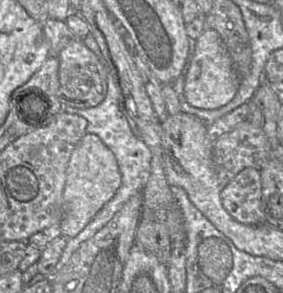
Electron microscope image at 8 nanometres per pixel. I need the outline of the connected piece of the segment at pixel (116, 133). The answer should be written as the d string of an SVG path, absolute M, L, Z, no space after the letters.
M90 33L81 41L107 68L107 94L102 103L96 107L80 109L67 106L63 107L63 111L83 117L87 121L86 132L97 135L105 146L114 154L121 174L121 185L115 195L98 211L79 234L75 237L66 239L65 248L56 264L55 271L60 271L79 246L105 226L132 196L140 192L142 193L150 175L151 151L143 141L133 134L126 117L120 109L120 89L118 83L112 75L95 38Z

